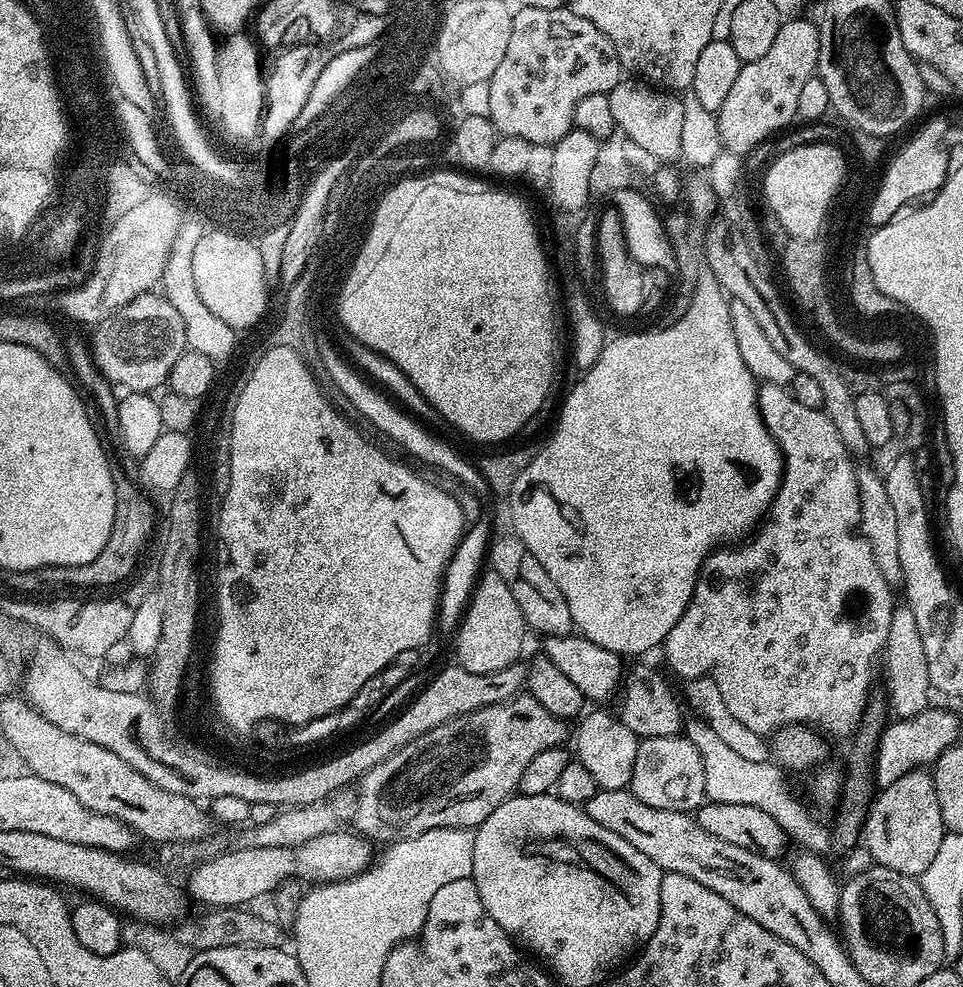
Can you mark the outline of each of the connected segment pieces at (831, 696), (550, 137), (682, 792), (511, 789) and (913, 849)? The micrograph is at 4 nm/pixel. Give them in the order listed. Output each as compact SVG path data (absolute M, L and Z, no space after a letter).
M760 384L756 401L760 407L760 416L764 419L768 432L776 439L780 455L784 457L784 476L780 480L780 489L776 491L766 519L755 529L751 539L735 546L721 546L705 558L704 565L700 568L700 577L696 579L694 594L682 618L678 618L674 630L670 630L670 634L664 639L662 653L664 652L669 666L680 678L693 680L699 676L708 676L714 682L718 682L718 690L722 690L722 698L733 712L734 718L738 718L738 722L742 722L746 730L754 730L754 734L767 737L784 724L806 724L823 730L829 737L848 738L856 731L864 710L870 703L868 691L872 688L872 679L875 676L877 679L878 661L884 651L886 634L890 634L890 618L894 607L893 589L886 582L886 578L882 578L882 573L874 562L874 554L860 532L857 465L852 464L853 457L842 438L838 438L834 422L830 422L830 418L821 409L802 406L802 402L795 400L791 391L782 384Z
M530 6L529 8L524 7L524 14L518 15L520 15L520 38L510 38L510 43L506 45L506 54L502 54L502 62L498 62L498 70L494 70L492 77L487 80L490 90L488 119L491 120L492 125L494 125L500 136L526 138L526 142L534 142L537 146L544 146L544 144L555 146L565 134L572 131L575 107L578 106L578 102L582 101L582 98L587 98L592 94L612 92L614 86L620 83L622 79L620 59L610 42L610 38L606 38L606 34L602 34L602 30L598 30L598 26L594 26L594 22L574 14L569 8L539 8L538 6Z
M667 736L666 738L650 738L641 740L638 746L638 758L634 758L634 774L630 791L646 806L658 806L658 810L674 810L675 812L695 813L706 797L706 770L702 770L702 754L698 754L694 742L690 742L687 736Z
M520 694L507 703L491 704L442 722L442 726L434 726L434 730L414 738L414 742L360 777L360 789L354 792L356 808L351 812L351 827L376 842L409 840L431 828L475 830L519 789L522 770L542 750L561 747L567 736L569 739L570 728L564 724L567 723L561 717L546 710L530 694Z
M917 770L902 774L875 793L863 819L862 844L875 863L919 878L933 861L945 833L931 771Z

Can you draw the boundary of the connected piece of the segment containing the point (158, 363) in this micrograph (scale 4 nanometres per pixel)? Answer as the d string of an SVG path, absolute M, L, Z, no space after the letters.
M145 294L91 329L90 349L98 370L117 389L151 393L167 381L174 362L188 348L182 314L163 294Z

